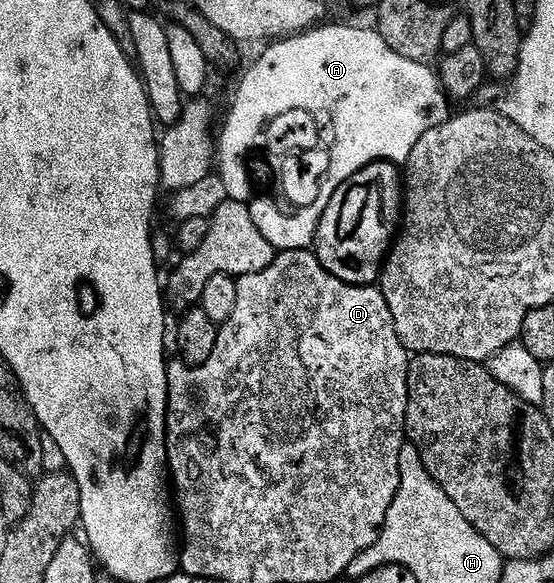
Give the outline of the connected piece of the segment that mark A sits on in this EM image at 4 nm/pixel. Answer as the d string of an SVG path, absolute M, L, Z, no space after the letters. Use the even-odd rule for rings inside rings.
M320 25L312 30L303 32L302 35L293 35L284 37L278 41L272 42L266 48L267 52L248 69L243 75L243 80L239 83L239 88L235 91L235 100L231 103L231 112L227 115L227 124L223 127L223 136L217 139L217 167L221 172L221 176L225 183L225 189L228 190L229 196L239 203L243 203L249 209L249 217L253 217L253 225L257 225L257 229L261 229L261 233L265 233L265 241L269 241L279 251L306 251L315 242L315 230L319 227L319 218L325 213L325 209L329 205L329 201L333 197L333 193L337 193L337 189L341 184L351 180L357 172L365 169L371 163L385 162L394 163L396 165L406 164L409 153L413 153L413 145L417 145L417 141L431 127L439 127L447 122L449 118L449 110L447 111L447 103L449 104L449 96L443 90L443 84L439 82L438 74L428 64L418 63L417 61L409 61L409 57L401 57L401 53L393 53L393 49L389 49L389 45L382 37L379 36L378 30L367 27L327 27L328 25ZM315 105L323 105L327 111L331 111L331 129L329 129L329 143L333 145L333 155L329 151L325 151L325 155L307 155L305 159L309 159L307 163L289 163L287 165L287 173L285 171L285 159L243 159L243 155L247 153L247 149L251 147L251 143L255 141L255 131L261 129L261 125L277 115L283 113L287 109L299 109L299 107L309 107L315 109ZM285 203L299 203L303 209L299 209L301 217L295 219L283 219L275 213L285 215Z

